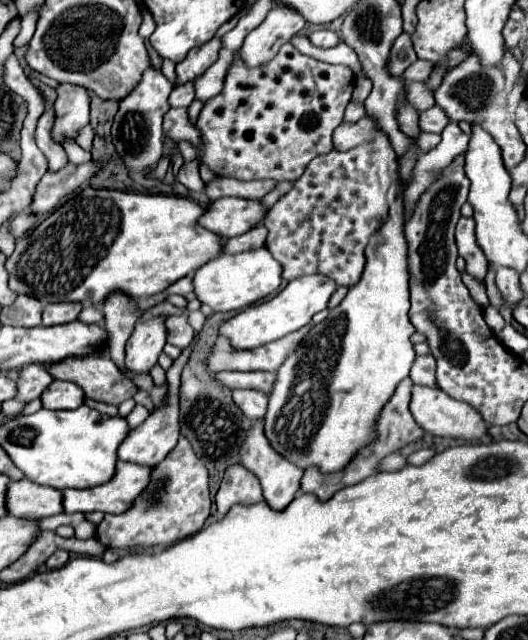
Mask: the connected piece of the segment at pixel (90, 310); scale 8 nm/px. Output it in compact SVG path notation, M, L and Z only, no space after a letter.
M84 304L82 312L78 314L78 320L84 324L98 324L104 320L104 316L98 312L98 308L94 308L92 304Z

